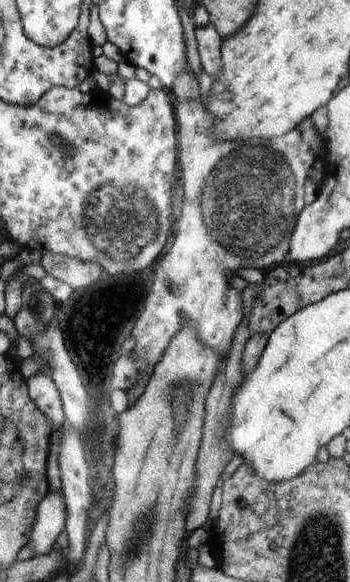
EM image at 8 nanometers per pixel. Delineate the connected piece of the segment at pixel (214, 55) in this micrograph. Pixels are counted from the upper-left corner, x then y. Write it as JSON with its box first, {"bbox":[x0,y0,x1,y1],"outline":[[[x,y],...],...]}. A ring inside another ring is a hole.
{"bbox":[194,22,222,79],"outline":[[[210,22],[206,25],[196,26],[194,33],[202,68],[214,79],[219,74],[222,65],[220,51],[222,38],[215,25]]]}

